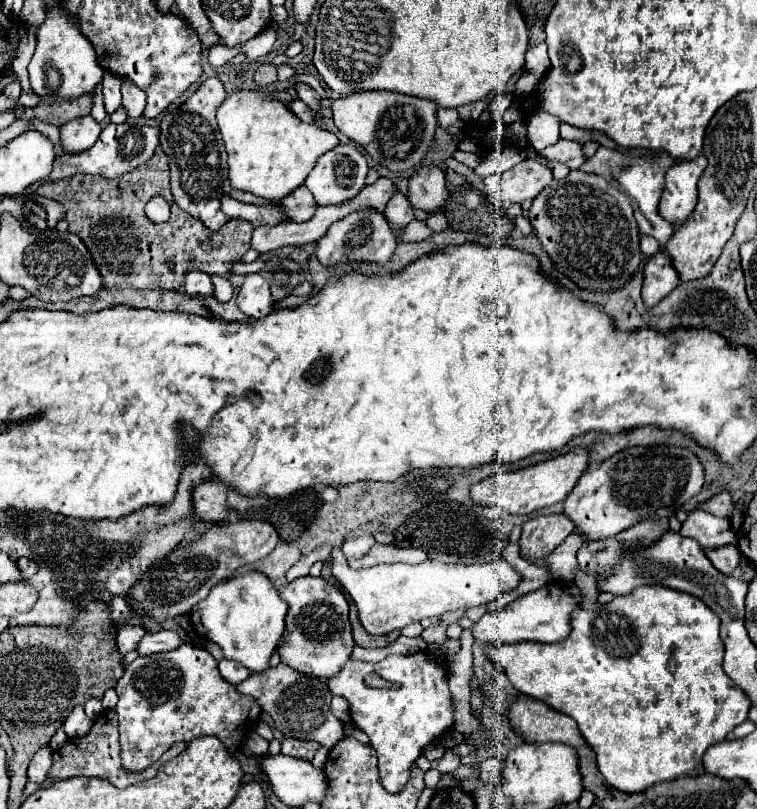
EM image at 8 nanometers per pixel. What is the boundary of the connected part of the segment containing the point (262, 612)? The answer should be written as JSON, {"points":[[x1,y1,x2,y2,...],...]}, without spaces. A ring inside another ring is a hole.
{"points":[[247,571,221,585,215,585,207,599,191,611,193,629,205,639,217,643,227,659,245,665,253,673,269,667,269,659,277,649,285,631,287,603,279,597,271,579,259,571]]}

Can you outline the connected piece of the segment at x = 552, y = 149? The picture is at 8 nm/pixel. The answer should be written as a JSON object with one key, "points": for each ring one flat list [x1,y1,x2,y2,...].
{"points":[[557,141,555,145,549,145,545,149,539,151,539,157,547,159,547,161,559,161,565,163,569,169,579,169,587,159,581,151,581,145,575,141]]}

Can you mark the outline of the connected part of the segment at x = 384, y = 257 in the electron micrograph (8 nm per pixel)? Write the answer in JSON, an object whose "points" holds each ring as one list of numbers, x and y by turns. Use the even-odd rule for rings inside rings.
{"points":[[361,211,361,213,351,213,343,221,337,221,331,225,331,229,317,241,315,247,315,257,323,267,333,267,337,263,387,263,391,255,395,253,397,247,397,235,389,227,387,219,383,213,377,211]]}

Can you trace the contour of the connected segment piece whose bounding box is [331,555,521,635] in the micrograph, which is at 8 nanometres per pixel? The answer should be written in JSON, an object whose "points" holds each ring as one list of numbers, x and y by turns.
{"points":[[343,555,333,557,333,577,347,589,357,605,363,629,371,635,387,635,395,629,403,629,413,621,427,617,439,617,449,611,489,605,503,593,519,587,521,575,503,557,489,563,439,563,423,561,419,565,409,563,383,563,369,569,351,569]]}

